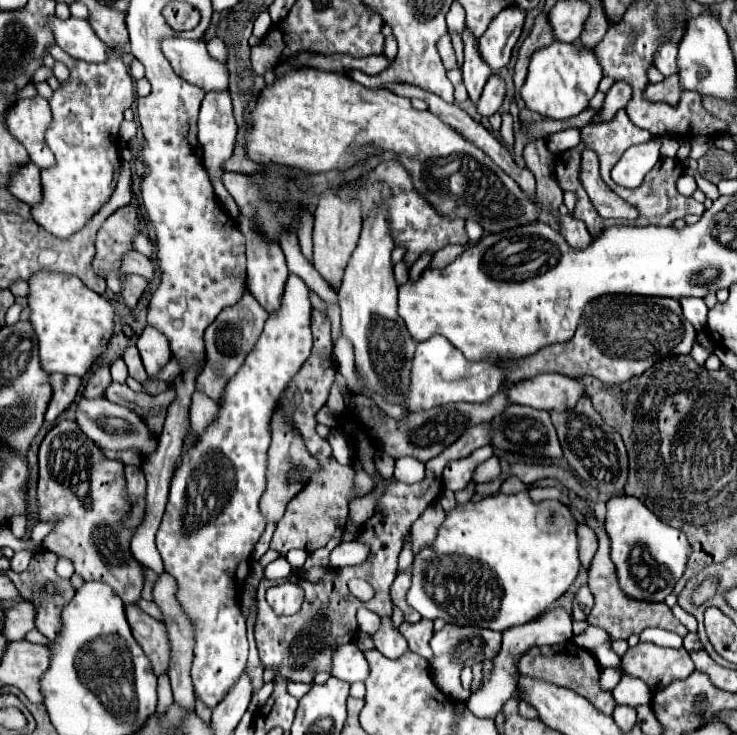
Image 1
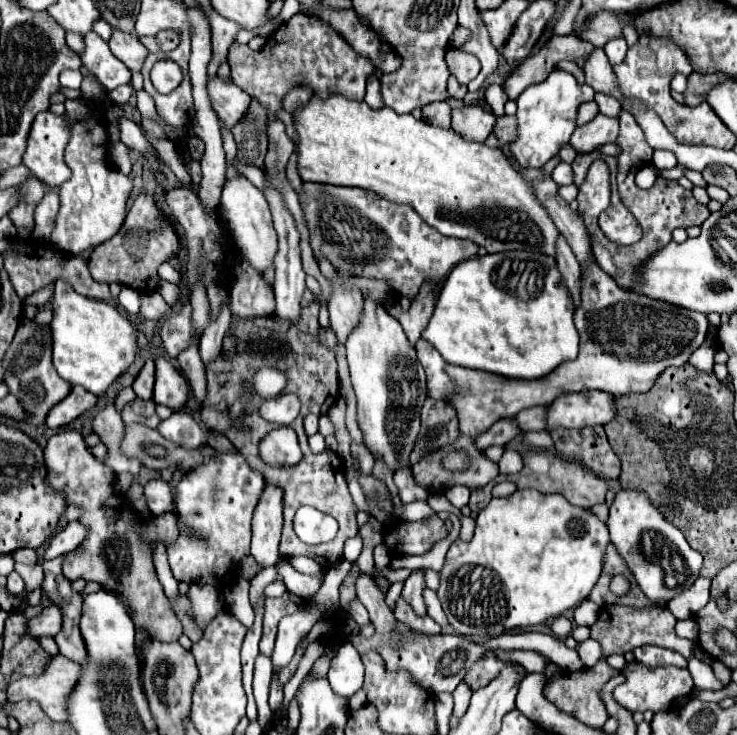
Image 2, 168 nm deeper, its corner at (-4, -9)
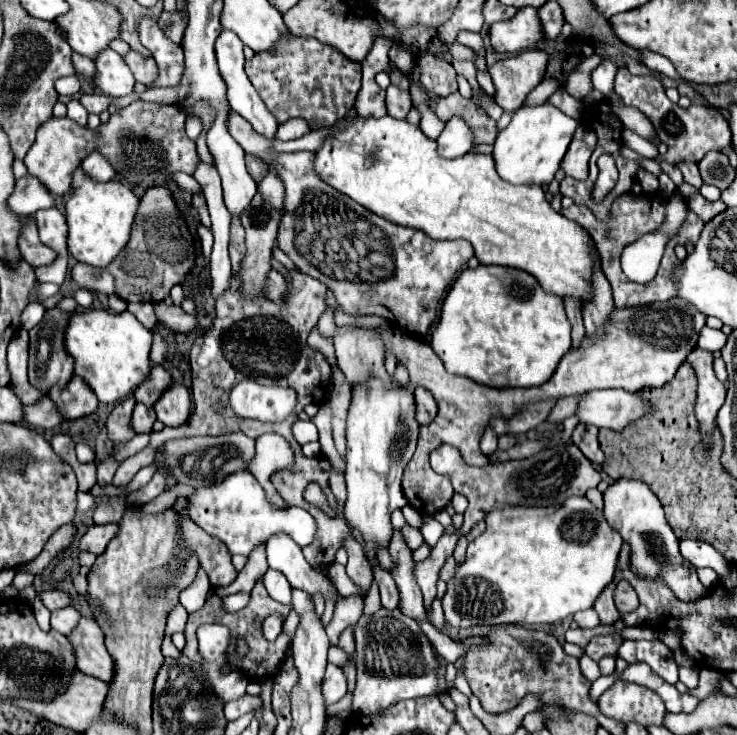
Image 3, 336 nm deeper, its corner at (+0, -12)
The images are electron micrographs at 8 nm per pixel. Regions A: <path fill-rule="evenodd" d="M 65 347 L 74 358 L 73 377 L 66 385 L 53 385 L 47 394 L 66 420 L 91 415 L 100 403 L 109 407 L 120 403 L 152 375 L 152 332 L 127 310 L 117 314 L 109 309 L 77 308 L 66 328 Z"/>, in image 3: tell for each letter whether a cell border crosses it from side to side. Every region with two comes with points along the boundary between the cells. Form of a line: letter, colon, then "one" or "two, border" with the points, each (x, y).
A: two, border (74, 374), (76, 373), (84, 379), (96, 395), (99, 403)

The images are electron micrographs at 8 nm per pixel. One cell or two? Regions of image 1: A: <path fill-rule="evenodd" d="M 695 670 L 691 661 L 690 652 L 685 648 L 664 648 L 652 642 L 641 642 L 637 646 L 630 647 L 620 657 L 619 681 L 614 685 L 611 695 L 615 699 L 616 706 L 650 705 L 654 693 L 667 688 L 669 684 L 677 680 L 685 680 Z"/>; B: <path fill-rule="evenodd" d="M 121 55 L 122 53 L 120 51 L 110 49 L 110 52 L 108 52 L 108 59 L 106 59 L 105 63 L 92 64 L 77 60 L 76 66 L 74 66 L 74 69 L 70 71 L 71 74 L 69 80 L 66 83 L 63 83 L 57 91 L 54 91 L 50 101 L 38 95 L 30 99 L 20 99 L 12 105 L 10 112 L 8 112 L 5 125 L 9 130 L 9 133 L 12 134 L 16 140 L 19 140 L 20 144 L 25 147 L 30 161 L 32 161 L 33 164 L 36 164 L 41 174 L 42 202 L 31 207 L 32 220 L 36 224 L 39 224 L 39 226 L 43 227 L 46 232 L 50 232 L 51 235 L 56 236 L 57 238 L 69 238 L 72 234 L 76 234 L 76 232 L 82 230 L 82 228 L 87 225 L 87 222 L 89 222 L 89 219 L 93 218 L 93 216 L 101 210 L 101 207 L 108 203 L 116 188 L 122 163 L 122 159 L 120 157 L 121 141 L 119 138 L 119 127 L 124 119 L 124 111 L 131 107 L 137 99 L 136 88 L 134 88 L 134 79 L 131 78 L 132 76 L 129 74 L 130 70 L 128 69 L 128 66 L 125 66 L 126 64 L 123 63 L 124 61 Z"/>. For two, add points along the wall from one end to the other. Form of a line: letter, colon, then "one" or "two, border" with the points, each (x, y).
A: two, border (621, 673), (624, 672), (633, 677), (638, 677), (653, 693)
B: two, border (49, 101), (51, 119), (45, 130), (44, 140), (54, 155), (55, 162), (40, 171)

